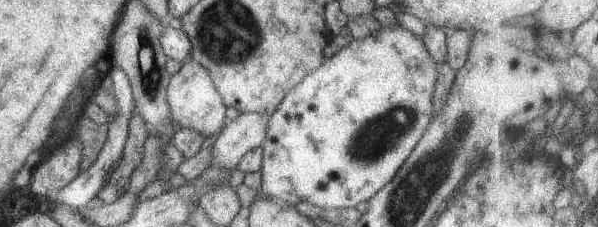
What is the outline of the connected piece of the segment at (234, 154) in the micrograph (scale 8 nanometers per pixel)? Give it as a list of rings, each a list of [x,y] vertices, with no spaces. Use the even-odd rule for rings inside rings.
[[[241,113],[226,123],[212,145],[213,163],[225,170],[234,170],[238,162],[266,139],[269,117],[259,113]]]

